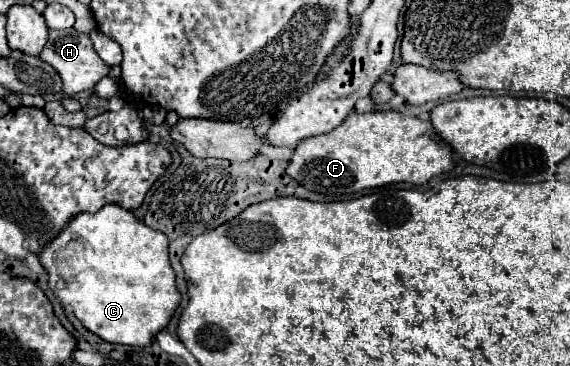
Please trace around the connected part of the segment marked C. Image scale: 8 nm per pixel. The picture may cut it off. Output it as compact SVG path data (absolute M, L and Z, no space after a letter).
M105 204L95 214L75 214L65 228L39 250L39 262L49 276L49 288L61 300L63 306L71 306L73 314L83 326L95 332L99 338L115 344L147 346L153 336L167 326L171 314L181 302L181 294L175 286L175 274L169 264L167 236L141 224L131 210L117 204Z

